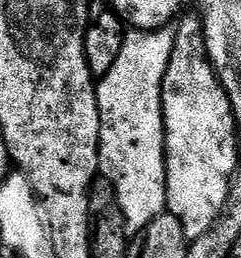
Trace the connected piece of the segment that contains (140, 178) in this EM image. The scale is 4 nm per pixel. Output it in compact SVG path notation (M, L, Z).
M171 25L128 30L115 63L95 89L100 113L98 172L116 189L129 237L140 236L167 209L162 85L175 41L176 28Z

